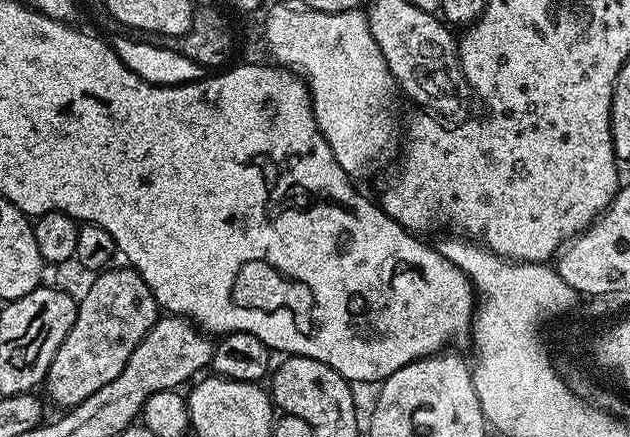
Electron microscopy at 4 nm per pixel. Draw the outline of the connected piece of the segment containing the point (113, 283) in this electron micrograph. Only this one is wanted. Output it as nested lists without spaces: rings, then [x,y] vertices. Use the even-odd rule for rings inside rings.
[[[111,267],[99,272],[95,276],[98,278],[87,287],[86,294],[78,301],[76,319],[48,367],[44,390],[46,389],[47,395],[59,405],[59,410],[72,409],[74,406],[84,403],[84,399],[88,399],[88,395],[96,395],[96,391],[100,391],[100,387],[108,387],[108,383],[112,383],[112,379],[116,379],[116,375],[120,375],[120,371],[124,371],[124,363],[128,363],[128,359],[132,355],[132,351],[136,351],[140,339],[144,339],[144,335],[148,335],[150,328],[158,322],[160,306],[158,300],[152,295],[148,283],[144,283],[144,279],[135,269],[118,268]]]

